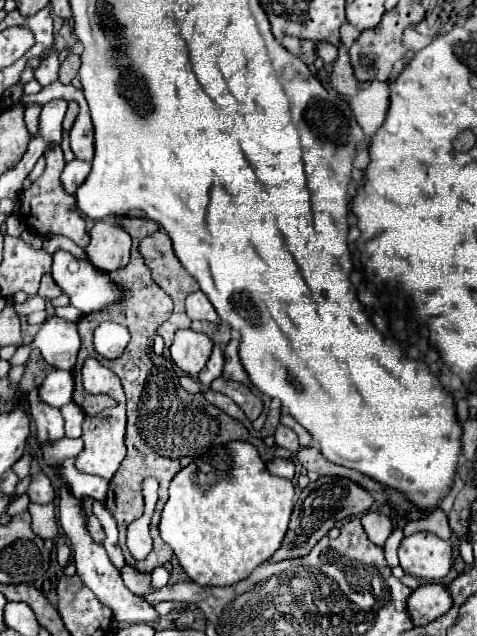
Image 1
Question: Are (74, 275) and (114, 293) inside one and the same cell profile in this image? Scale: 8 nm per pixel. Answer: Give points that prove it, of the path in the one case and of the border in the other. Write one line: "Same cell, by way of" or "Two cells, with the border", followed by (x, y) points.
Same cell, by way of (92, 284)

